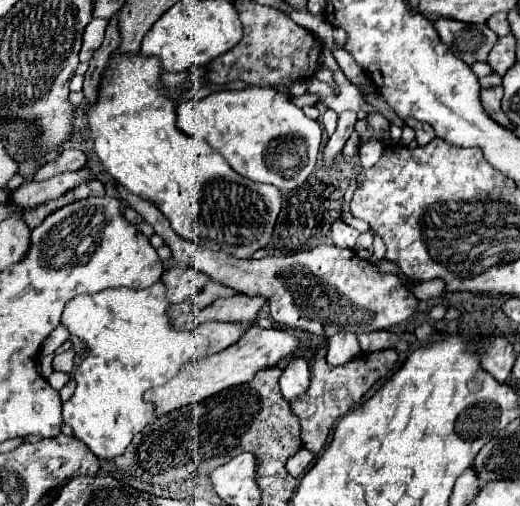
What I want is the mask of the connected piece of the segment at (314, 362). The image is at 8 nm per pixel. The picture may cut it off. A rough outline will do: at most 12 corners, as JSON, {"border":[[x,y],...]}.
{"border":[[313,348],[311,384],[289,402],[303,448],[323,450],[331,426],[375,382],[397,352],[363,352],[343,366]]}

